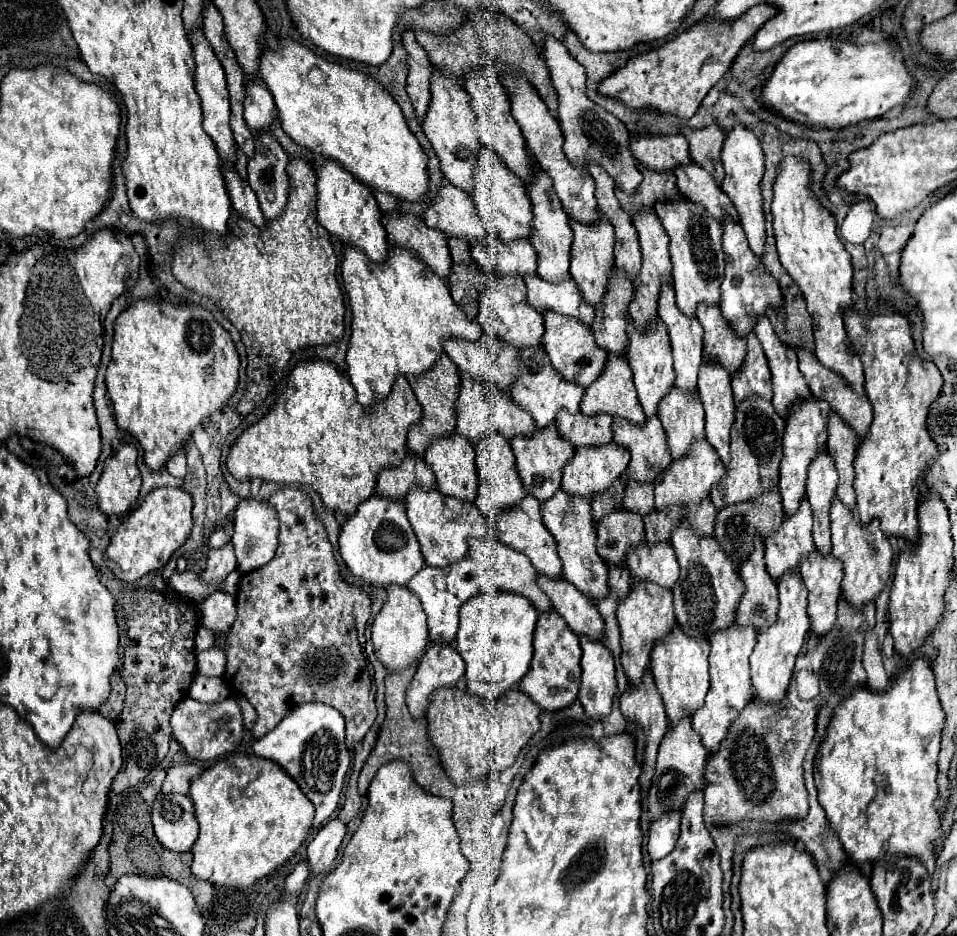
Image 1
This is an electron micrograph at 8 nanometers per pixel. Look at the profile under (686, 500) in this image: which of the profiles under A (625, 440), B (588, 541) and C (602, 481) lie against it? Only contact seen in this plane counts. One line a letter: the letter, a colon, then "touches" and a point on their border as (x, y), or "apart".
A: touches (663, 472)
B: apart
C: apart

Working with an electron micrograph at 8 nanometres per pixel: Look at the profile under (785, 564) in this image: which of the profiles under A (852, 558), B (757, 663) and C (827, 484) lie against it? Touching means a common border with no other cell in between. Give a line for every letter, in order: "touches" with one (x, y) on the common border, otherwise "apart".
A: apart
B: touches (787, 573)
C: touches (812, 522)

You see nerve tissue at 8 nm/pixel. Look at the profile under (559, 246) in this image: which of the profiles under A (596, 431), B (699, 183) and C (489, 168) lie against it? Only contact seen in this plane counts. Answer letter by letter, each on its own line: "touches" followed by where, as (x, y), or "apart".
A: apart
B: apart
C: touches (532, 211)

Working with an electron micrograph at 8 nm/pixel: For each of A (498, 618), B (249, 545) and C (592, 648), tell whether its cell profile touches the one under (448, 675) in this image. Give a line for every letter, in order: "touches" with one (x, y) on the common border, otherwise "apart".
A: touches (463, 661)
B: apart
C: apart

